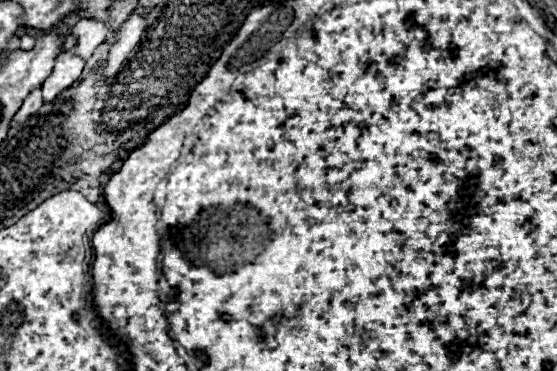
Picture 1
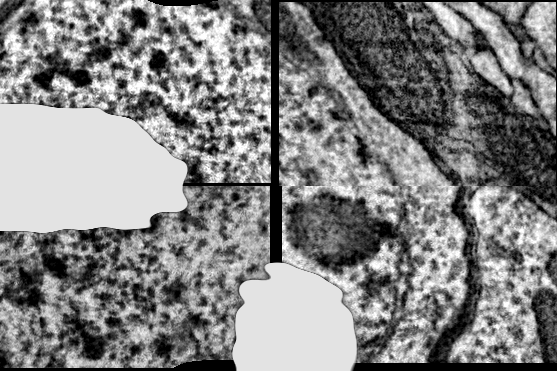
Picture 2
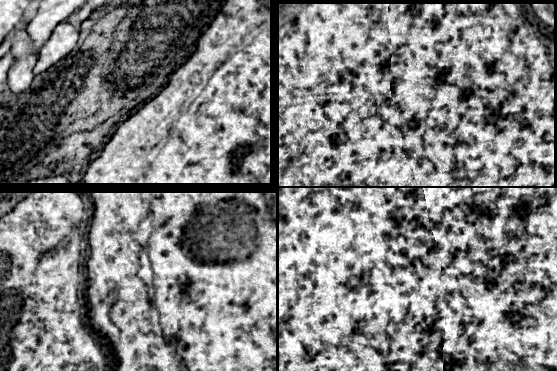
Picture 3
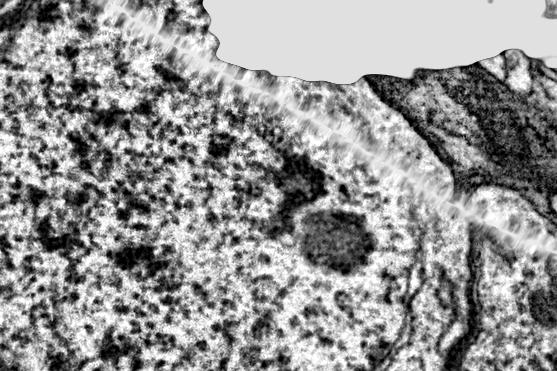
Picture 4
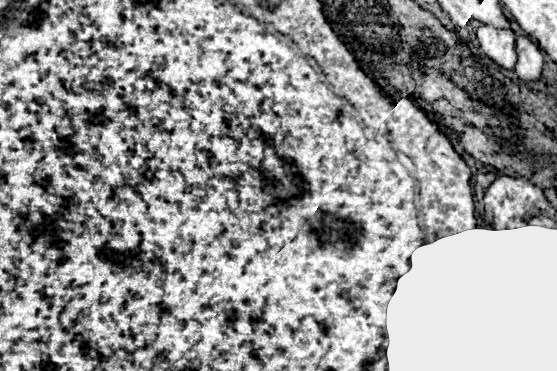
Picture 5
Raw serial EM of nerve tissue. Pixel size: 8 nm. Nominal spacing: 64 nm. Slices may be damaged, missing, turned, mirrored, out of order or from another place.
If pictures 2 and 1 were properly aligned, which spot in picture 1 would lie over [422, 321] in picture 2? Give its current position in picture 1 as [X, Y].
[137, 329]

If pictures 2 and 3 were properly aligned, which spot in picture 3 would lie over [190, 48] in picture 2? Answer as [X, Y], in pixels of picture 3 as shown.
[353, 43]

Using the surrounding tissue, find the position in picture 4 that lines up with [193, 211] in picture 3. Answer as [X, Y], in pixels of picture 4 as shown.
[364, 219]

